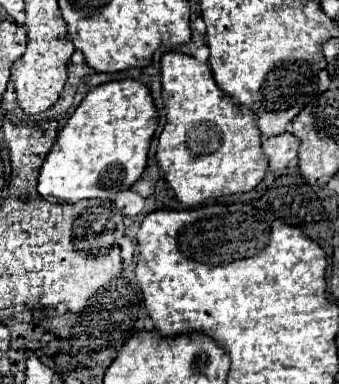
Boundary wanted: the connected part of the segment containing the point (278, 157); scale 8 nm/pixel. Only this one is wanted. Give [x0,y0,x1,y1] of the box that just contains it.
[263,132,299,170]

